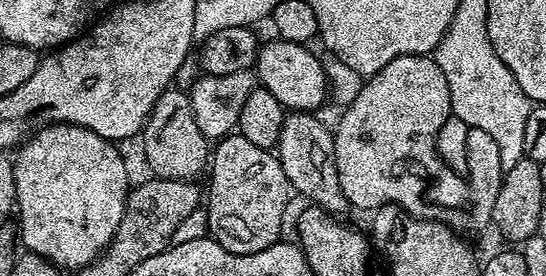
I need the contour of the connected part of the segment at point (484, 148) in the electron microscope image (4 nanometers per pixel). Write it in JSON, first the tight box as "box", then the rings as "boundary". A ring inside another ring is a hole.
{"box":[334,53,505,231],"boundary":[[[419,53],[418,55],[402,55],[390,59],[382,71],[378,71],[372,77],[363,82],[364,86],[356,93],[356,98],[348,105],[348,110],[340,117],[340,122],[334,125],[334,136],[336,139],[336,166],[338,167],[338,179],[342,183],[342,191],[346,195],[349,206],[367,211],[375,211],[381,205],[395,205],[397,209],[408,214],[409,218],[422,221],[440,221],[453,231],[464,231],[460,229],[480,229],[484,224],[488,225],[492,220],[492,208],[498,198],[499,187],[502,184],[505,170],[502,167],[502,159],[498,156],[498,146],[494,143],[494,138],[486,135],[486,131],[470,129],[468,139],[468,164],[472,178],[463,181],[461,174],[447,167],[440,160],[436,153],[436,136],[442,123],[446,122],[448,116],[452,115],[452,104],[450,103],[450,87],[446,87],[446,75],[442,75],[442,67],[438,67],[435,56]]]}

